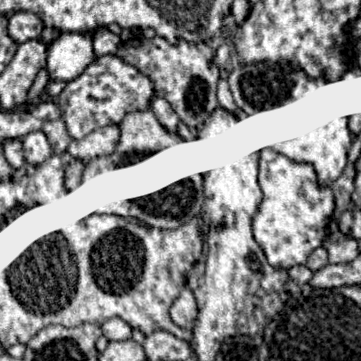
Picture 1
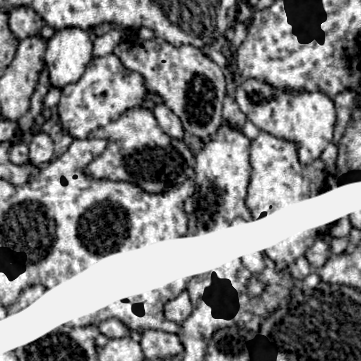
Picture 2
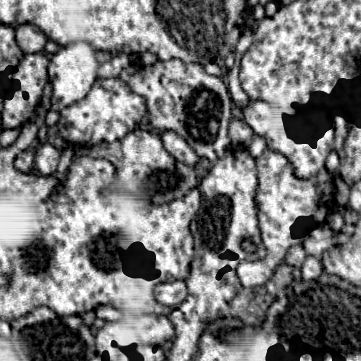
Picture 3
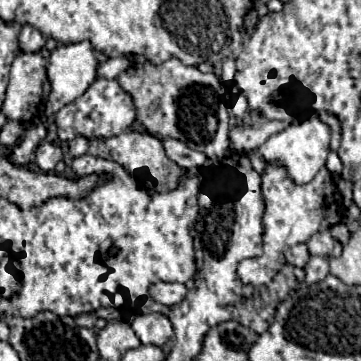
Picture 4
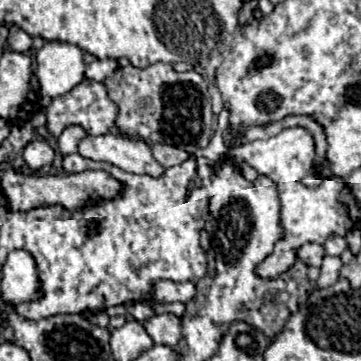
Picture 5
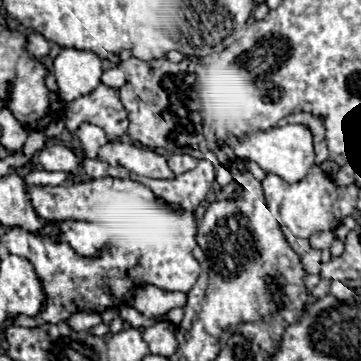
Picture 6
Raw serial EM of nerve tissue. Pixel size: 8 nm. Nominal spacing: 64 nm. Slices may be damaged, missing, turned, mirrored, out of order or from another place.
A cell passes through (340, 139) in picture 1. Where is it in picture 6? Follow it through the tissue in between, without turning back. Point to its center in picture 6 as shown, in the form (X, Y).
(288, 152)

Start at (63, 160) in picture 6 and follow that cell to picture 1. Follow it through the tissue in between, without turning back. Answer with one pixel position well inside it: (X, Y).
(37, 146)

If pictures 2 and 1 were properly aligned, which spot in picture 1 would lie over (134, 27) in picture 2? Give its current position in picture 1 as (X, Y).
(132, 29)

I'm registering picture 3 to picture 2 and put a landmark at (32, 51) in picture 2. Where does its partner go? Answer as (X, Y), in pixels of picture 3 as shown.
(38, 67)

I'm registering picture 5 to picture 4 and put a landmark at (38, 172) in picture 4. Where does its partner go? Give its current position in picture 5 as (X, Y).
(26, 173)

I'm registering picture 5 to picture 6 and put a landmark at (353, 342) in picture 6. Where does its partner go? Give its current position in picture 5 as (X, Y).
(358, 334)

